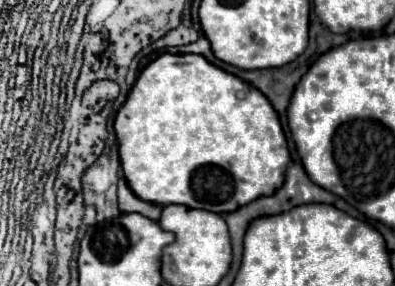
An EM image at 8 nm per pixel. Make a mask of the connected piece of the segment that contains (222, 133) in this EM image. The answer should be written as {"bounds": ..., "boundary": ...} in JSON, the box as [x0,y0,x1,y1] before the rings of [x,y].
{"bounds":[115,53,289,215],"boundary":[[[165,53],[159,59],[155,59],[153,63],[149,63],[141,71],[141,75],[137,77],[125,105],[119,109],[119,117],[115,119],[115,133],[119,135],[119,139],[117,139],[119,141],[119,157],[121,157],[121,167],[123,167],[129,189],[139,199],[161,205],[161,207],[171,205],[171,203],[179,203],[179,205],[187,205],[191,209],[205,209],[205,211],[219,213],[219,215],[233,213],[235,209],[243,207],[259,197],[273,195],[285,181],[285,169],[289,163],[289,149],[287,149],[287,141],[285,141],[285,135],[283,135],[283,129],[281,129],[275,109],[265,99],[265,95],[261,95],[261,91],[257,91],[253,85],[211,65],[201,55],[169,55],[169,53]]]}

